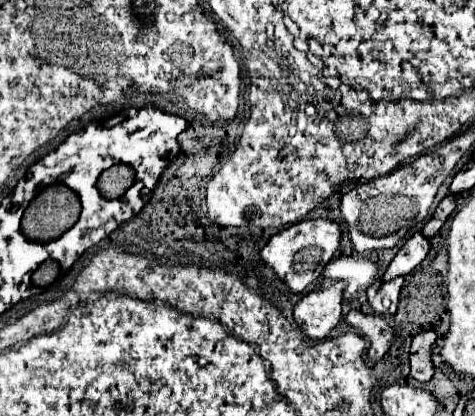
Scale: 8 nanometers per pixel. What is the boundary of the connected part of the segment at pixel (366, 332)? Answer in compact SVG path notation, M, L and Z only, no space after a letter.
M350 310L344 320L348 326L358 328L360 334L364 338L368 338L368 342L370 342L368 360L370 362L378 362L388 352L388 348L392 346L394 332L384 318L368 316L368 314L362 314L360 310Z

